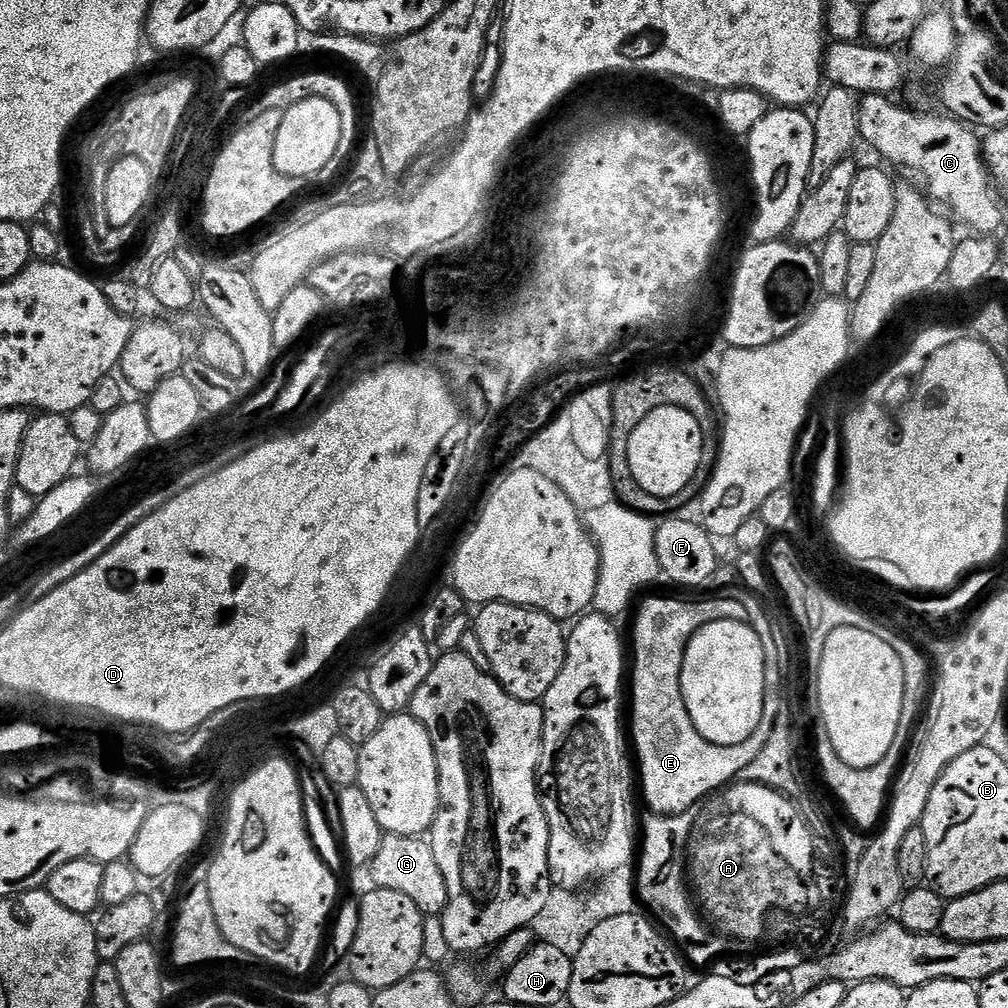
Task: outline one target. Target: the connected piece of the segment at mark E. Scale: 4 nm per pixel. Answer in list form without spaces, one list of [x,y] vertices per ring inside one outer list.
[[[729,594],[728,597],[716,596],[713,600],[679,600],[676,596],[652,596],[640,609],[636,612],[636,625],[632,628],[632,644],[630,640],[630,684],[632,680],[632,716],[636,720],[644,720],[644,724],[648,727],[648,732],[636,732],[632,736],[632,740],[636,743],[636,756],[640,759],[640,768],[638,764],[638,784],[644,787],[644,800],[657,812],[660,816],[676,816],[679,812],[688,812],[695,806],[699,800],[707,798],[711,792],[719,790],[723,784],[728,784],[740,777],[742,770],[746,770],[746,766],[750,766],[750,762],[754,762],[754,758],[758,758],[758,754],[762,754],[770,734],[774,734],[775,715],[765,714],[758,722],[758,730],[754,730],[754,734],[750,738],[746,738],[746,742],[742,742],[738,748],[727,748],[726,746],[718,746],[714,742],[706,742],[706,738],[702,738],[702,734],[698,734],[698,730],[694,726],[694,722],[690,722],[690,710],[686,710],[686,702],[682,698],[682,662],[686,658],[686,650],[690,646],[690,642],[694,638],[694,634],[698,634],[698,630],[702,630],[702,626],[706,626],[710,622],[718,622],[719,620],[748,620],[748,605],[738,602],[735,595]]]

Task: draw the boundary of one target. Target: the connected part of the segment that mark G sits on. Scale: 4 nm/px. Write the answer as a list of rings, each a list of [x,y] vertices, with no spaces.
[[[387,833],[382,838],[382,846],[378,846],[378,854],[374,854],[370,865],[371,872],[371,883],[375,887],[382,890],[398,890],[398,894],[406,894],[406,898],[410,898],[410,902],[418,906],[425,918],[439,918],[448,908],[450,880],[444,877],[445,865],[436,861],[434,850],[427,839]]]

